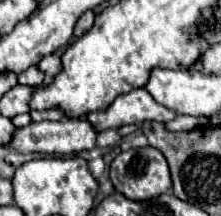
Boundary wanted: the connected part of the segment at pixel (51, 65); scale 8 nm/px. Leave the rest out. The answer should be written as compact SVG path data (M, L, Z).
M48 54L44 56L38 64L38 70L42 70L46 74L46 78L54 78L58 72L60 72L60 56L58 54Z

